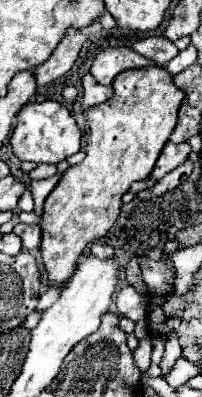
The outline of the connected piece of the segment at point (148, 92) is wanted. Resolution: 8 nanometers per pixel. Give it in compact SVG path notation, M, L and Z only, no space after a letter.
M161 66L139 68L139 70L129 70L129 72L121 74L115 78L113 90L115 90L115 96L111 96L107 102L85 110L87 156L83 162L69 166L65 170L59 184L45 200L45 208L43 208L39 226L41 226L41 256L43 256L43 266L47 272L49 286L61 288L73 276L77 258L81 256L81 252L89 244L105 238L107 232L111 230L111 226L115 224L115 220L121 212L121 196L129 190L131 182L149 178L163 146L169 142L169 136L177 122L177 110L185 96L173 84L173 76Z

